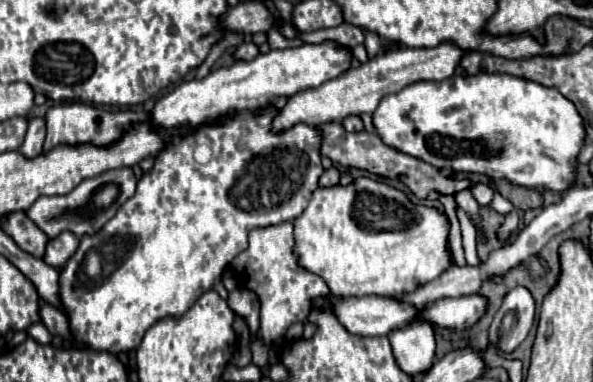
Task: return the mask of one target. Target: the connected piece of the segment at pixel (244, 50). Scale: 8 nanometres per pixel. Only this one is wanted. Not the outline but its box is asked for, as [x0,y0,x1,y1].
[235,41,259,61]

